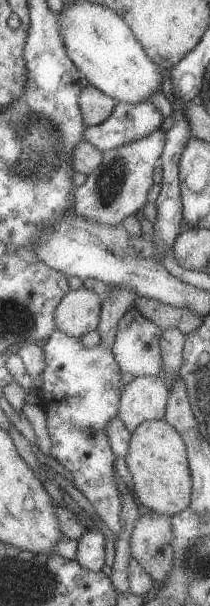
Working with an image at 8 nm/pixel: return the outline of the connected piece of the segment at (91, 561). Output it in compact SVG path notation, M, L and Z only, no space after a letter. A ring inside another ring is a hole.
M97 529L85 530L77 540L74 560L87 571L101 572L105 561L103 535Z

